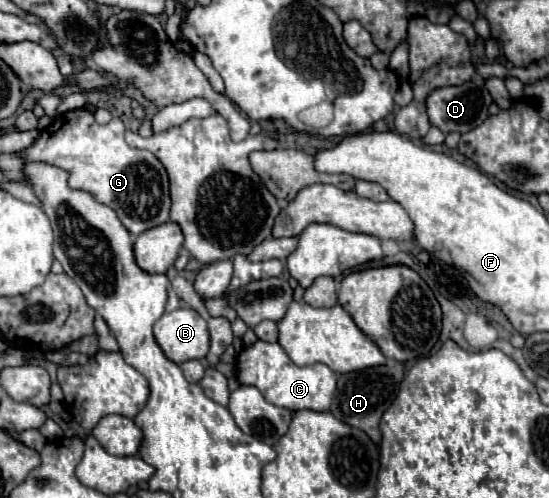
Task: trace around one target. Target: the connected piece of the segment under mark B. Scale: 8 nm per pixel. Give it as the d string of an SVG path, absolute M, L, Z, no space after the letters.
M179 308L163 314L155 322L153 334L163 354L175 364L203 360L209 352L207 322L191 308Z

